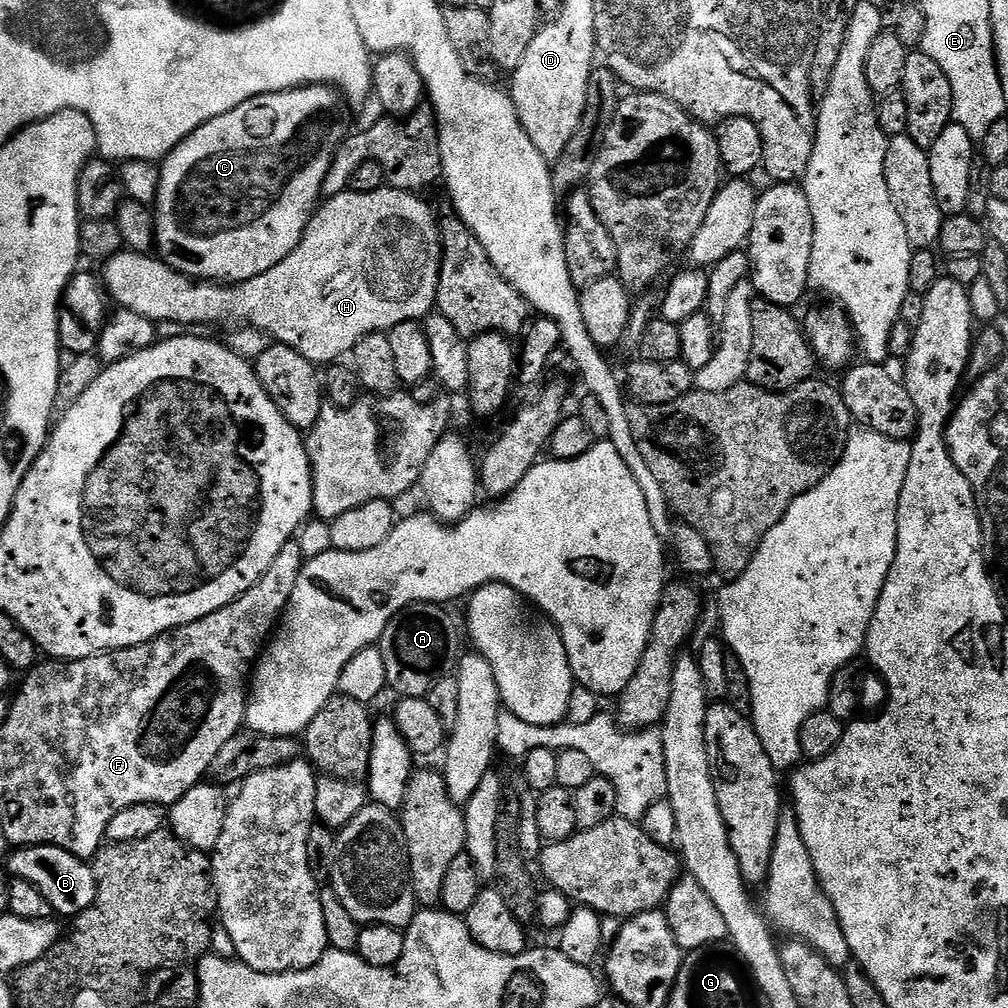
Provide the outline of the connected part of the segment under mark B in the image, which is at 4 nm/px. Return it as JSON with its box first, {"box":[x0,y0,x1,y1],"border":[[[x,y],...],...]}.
{"box":[6,844,96,918],"border":[[[37,844],[17,847],[7,857],[6,863],[15,879],[30,882],[30,886],[36,887],[43,894],[57,917],[75,918],[94,902],[96,879],[92,873],[91,863],[87,859],[49,844]]]}

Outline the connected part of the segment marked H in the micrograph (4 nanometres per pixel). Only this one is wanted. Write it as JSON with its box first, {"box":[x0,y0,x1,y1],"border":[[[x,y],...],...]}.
{"box":[102,186,444,366],"border":[[[387,186],[376,189],[372,193],[358,193],[349,190],[337,196],[329,196],[313,212],[310,222],[304,231],[303,238],[300,239],[298,246],[288,257],[282,262],[278,262],[278,266],[266,270],[266,274],[258,274],[252,280],[244,280],[240,284],[225,286],[215,282],[197,282],[191,276],[174,270],[165,260],[161,260],[155,255],[147,252],[133,252],[131,250],[119,252],[111,256],[109,260],[103,261],[102,268],[104,268],[104,272],[102,271],[102,279],[105,288],[108,290],[109,297],[119,307],[126,310],[134,310],[134,314],[142,314],[142,318],[150,318],[157,325],[162,322],[178,322],[185,326],[220,323],[236,324],[232,326],[251,325],[251,327],[257,328],[259,332],[264,333],[265,336],[271,338],[275,343],[285,344],[294,350],[298,350],[298,354],[302,354],[302,358],[306,358],[311,364],[331,366],[341,358],[347,357],[351,353],[352,347],[362,338],[366,338],[375,332],[388,334],[392,331],[392,328],[400,323],[423,321],[436,308],[436,295],[438,294],[438,282],[440,281],[440,263],[444,253],[444,241],[440,239],[440,220],[438,216],[432,213],[432,208],[426,201],[420,199],[424,198],[421,198],[415,192],[403,192],[397,188],[389,188]]]}

